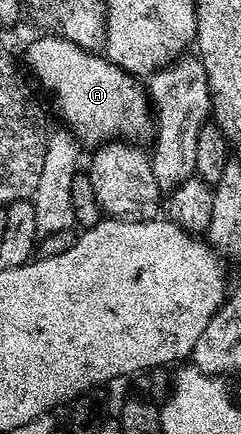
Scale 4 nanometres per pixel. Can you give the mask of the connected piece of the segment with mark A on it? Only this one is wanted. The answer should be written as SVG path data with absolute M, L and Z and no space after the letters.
M59 36L40 38L36 46L28 50L28 66L36 70L36 78L52 93L60 114L64 117L63 125L76 135L76 141L85 147L95 148L105 140L140 140L150 134L150 99L147 93L132 86L133 79L125 75L113 62L99 60L94 52L85 52L80 46L73 46Z

